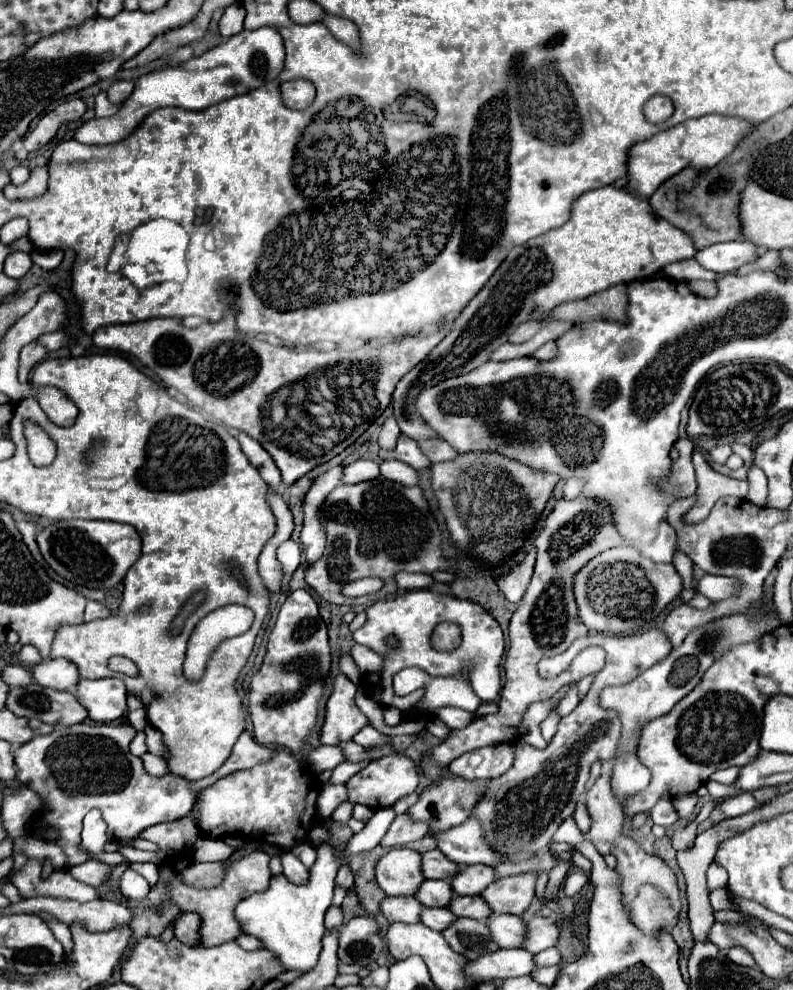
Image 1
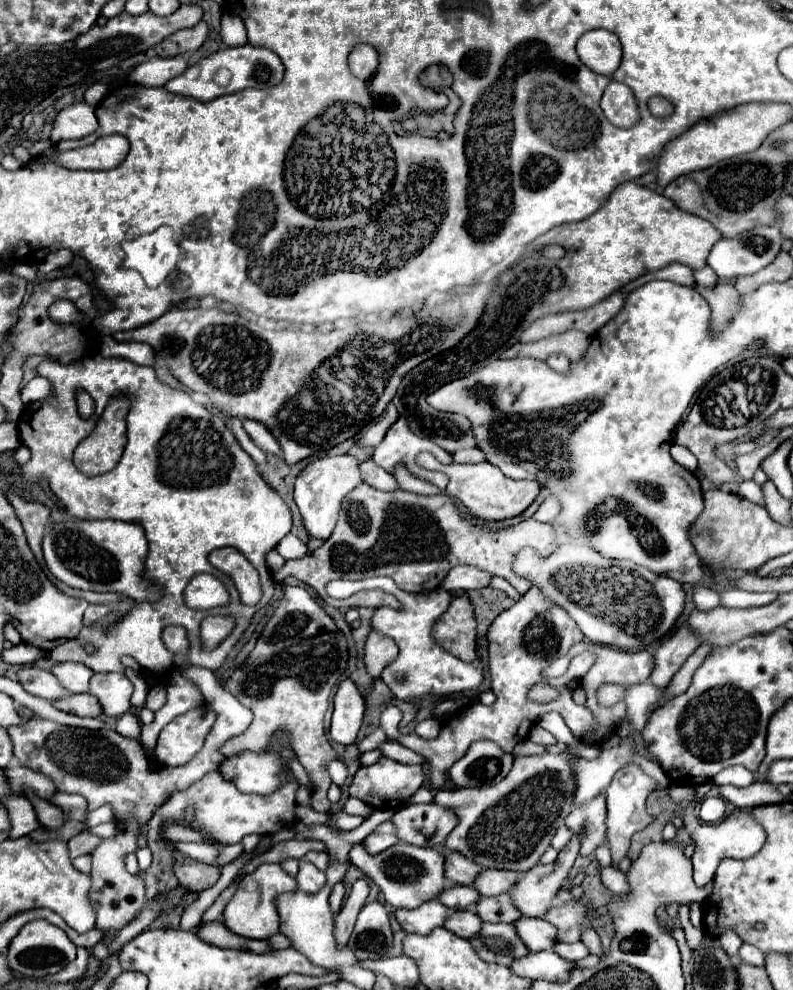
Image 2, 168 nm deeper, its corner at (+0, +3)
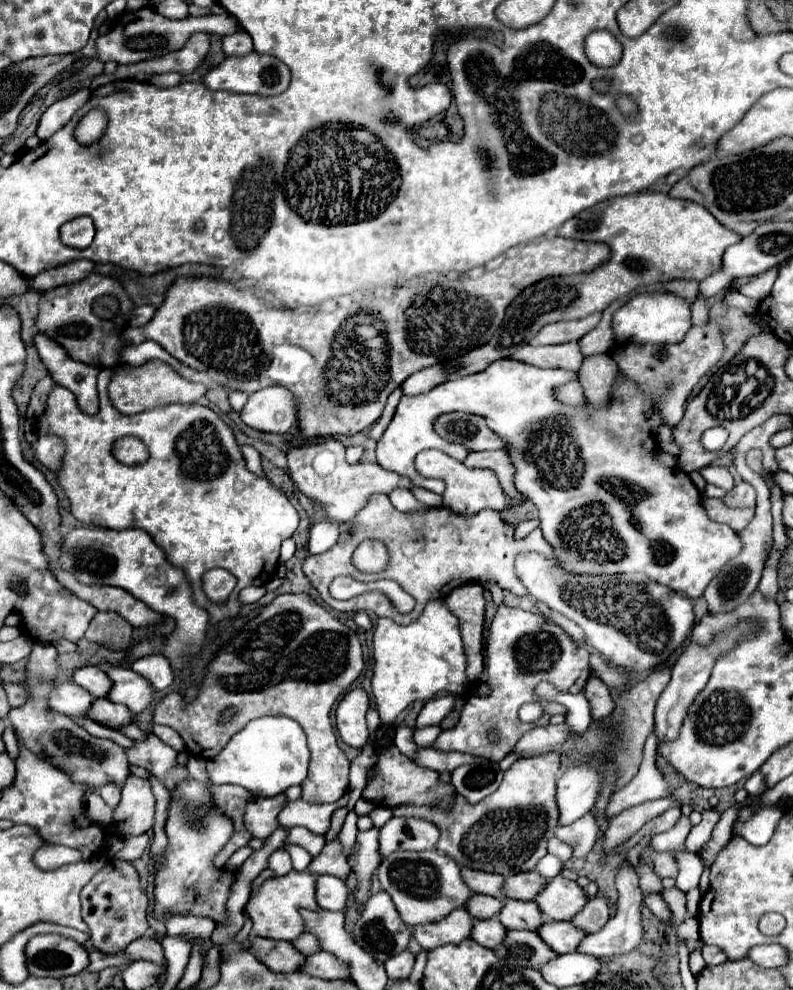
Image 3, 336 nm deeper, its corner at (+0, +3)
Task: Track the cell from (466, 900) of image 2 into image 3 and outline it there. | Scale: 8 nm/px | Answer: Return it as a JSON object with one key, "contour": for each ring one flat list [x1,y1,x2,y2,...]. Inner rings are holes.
{"contour":[[473,895,471,901,467,903,467,911,475,917,475,919,491,919,495,915,499,915,503,903,497,897,487,897,487,895]]}

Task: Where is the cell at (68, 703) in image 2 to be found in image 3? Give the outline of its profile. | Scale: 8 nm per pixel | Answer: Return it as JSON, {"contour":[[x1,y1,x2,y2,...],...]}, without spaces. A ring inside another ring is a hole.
{"contour":[[97,699,93,705,91,705,91,719,105,725,105,727,111,727,111,729,121,729,121,727,127,727,135,721,135,713,129,711,125,705,117,705,109,699]]}

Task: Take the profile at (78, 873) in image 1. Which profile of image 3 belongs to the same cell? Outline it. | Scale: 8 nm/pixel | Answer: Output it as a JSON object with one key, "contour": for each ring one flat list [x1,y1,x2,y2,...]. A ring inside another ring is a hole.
{"contour":[[43,843,35,853,33,853,33,863,39,869,57,869,67,863,77,863,81,861,81,853,75,849,63,847,63,845,47,845]]}

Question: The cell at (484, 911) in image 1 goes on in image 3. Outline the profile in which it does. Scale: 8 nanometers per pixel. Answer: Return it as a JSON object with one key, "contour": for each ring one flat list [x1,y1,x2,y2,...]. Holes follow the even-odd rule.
{"contour":[[505,899,503,909,497,917,507,929,531,929,531,931,537,931,539,925,547,921,533,901,515,901,515,899]]}

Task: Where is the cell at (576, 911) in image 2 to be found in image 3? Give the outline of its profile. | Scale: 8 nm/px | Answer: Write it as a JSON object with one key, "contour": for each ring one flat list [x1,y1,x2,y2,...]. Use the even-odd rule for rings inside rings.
{"contour":[[593,897,585,905,585,909,581,913,577,913,573,919,573,923,587,933,599,931,607,921,609,921,609,905,603,897]]}

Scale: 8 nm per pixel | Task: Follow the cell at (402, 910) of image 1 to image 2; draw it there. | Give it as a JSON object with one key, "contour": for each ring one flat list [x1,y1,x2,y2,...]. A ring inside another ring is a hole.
{"contour":[[433,899,431,903,423,903,423,907,417,907,415,911,407,911,407,909,395,911,397,923,403,927,403,931,421,933,421,935,429,933,435,927,441,927,447,915,449,915,449,909,441,905,437,899]]}

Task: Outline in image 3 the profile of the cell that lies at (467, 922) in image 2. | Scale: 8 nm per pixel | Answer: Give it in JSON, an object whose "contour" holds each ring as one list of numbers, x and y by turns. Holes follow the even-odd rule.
{"contour":[[485,919,475,923,471,939,483,947,495,949,499,947,499,943,503,943,503,935,507,935,507,929,499,923,499,919]]}

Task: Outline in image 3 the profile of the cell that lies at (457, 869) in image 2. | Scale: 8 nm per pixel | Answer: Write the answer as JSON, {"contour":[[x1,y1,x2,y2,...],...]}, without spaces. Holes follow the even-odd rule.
{"contour":[[461,869,461,873,463,873,463,879,473,893,491,895,497,899,507,899,503,895,503,879,505,879,503,875,483,873,483,871,473,871,473,869]]}

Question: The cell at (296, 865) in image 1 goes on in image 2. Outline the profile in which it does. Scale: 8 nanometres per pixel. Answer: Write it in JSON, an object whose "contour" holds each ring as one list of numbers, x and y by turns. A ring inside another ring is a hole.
{"contour":[[301,859,299,861,299,873,295,877,297,887,305,893,317,893,323,885,325,885,325,873,319,871,315,865,311,865,309,861]]}

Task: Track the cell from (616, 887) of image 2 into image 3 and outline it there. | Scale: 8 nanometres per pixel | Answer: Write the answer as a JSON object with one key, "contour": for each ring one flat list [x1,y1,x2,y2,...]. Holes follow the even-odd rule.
{"contour":[[649,895,649,897,645,897,643,899,643,905,647,907,647,909,651,909,661,921,665,921,665,923,671,923,671,911,669,911,669,907,665,905,665,901,663,901,663,897,661,895]]}

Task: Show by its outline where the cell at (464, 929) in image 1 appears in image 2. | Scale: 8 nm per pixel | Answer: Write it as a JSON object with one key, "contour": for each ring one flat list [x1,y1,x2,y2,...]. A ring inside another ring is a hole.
{"contour":[[483,923,483,931,479,931,475,939,469,939,469,943,487,963,509,965,513,959,529,953,529,949,517,937,515,927,507,923]]}

